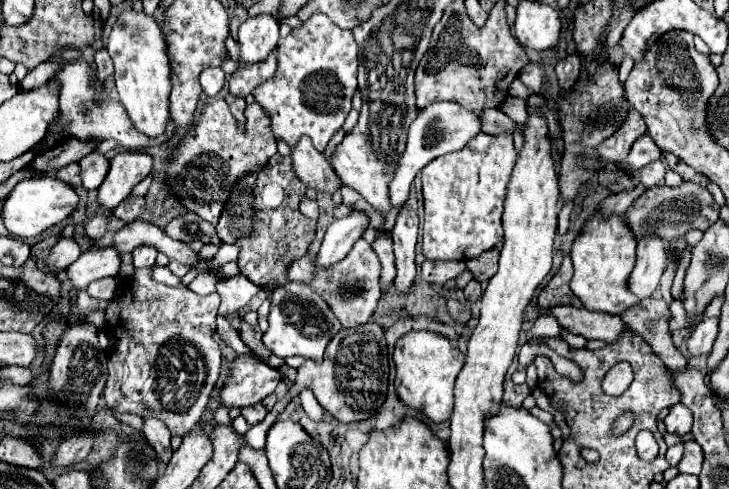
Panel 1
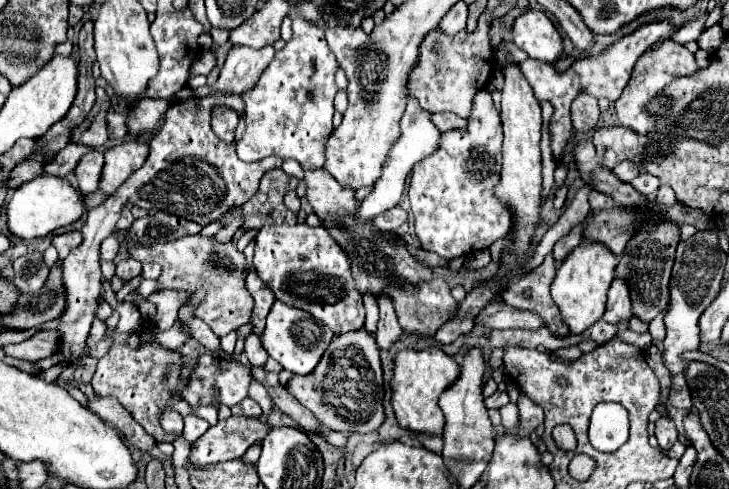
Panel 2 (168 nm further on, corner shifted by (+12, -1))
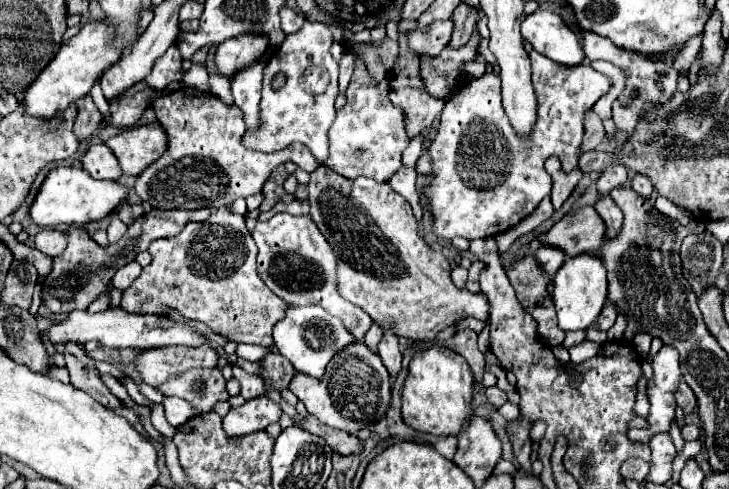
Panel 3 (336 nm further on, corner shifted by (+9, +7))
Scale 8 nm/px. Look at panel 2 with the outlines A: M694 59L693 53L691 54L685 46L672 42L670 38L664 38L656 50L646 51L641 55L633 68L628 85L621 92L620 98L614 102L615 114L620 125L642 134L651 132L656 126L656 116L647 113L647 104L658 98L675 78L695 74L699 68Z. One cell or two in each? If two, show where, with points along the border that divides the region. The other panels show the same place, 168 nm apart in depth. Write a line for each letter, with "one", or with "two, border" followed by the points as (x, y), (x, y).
A: one

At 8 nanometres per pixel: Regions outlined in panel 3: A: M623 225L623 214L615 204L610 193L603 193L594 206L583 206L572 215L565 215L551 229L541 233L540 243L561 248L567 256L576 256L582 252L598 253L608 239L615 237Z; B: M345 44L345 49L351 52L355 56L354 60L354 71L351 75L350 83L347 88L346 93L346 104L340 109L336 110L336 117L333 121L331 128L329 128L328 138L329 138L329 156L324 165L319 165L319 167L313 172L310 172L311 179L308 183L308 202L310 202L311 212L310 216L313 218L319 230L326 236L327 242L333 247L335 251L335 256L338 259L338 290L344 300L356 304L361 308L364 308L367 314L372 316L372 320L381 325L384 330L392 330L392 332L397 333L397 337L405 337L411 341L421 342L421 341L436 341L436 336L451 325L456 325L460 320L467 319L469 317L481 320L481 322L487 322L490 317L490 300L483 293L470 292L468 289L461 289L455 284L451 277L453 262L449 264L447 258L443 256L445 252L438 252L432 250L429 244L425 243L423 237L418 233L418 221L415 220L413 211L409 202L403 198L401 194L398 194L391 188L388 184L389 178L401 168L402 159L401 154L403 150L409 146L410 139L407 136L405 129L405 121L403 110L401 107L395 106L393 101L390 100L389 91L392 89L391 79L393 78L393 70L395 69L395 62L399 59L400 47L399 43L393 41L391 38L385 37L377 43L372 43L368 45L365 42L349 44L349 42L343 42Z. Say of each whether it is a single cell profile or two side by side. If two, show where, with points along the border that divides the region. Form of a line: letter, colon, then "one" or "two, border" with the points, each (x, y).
A: two, border (594, 206), (594, 209), (605, 222), (608, 238)
B: two, border (324, 165), (349, 178), (363, 175), (379, 182), (387, 182)

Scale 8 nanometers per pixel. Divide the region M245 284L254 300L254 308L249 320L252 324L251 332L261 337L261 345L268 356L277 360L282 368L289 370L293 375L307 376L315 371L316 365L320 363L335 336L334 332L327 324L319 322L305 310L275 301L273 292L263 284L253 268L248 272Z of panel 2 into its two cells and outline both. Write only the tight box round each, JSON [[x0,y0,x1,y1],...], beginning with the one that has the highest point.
[[245,268,275,337],[261,301,334,376]]

